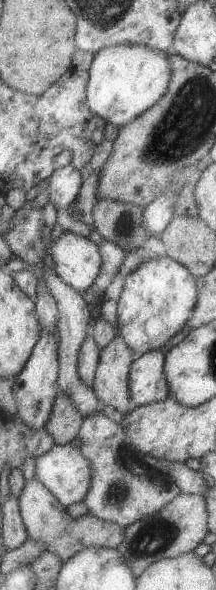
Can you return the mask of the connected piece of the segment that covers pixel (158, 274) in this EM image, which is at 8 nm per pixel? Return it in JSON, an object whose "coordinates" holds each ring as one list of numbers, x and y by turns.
{"coordinates":[[168,255,145,260,125,279,118,301,118,327,122,338,140,355,167,346,193,318,200,291,197,277,188,267]]}

